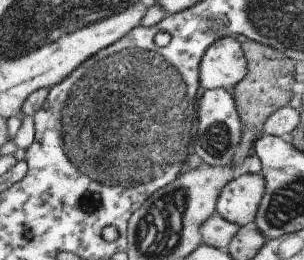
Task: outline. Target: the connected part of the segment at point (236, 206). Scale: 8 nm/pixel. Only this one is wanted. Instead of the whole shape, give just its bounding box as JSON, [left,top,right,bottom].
[216,173,266,226]

